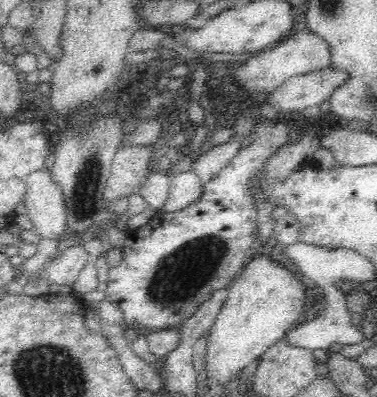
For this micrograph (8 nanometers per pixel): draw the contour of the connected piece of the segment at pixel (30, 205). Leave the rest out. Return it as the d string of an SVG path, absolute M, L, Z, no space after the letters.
M44 168L27 177L24 203L31 230L39 235L40 241L59 240L59 235L67 232L61 188L51 180L51 175Z

